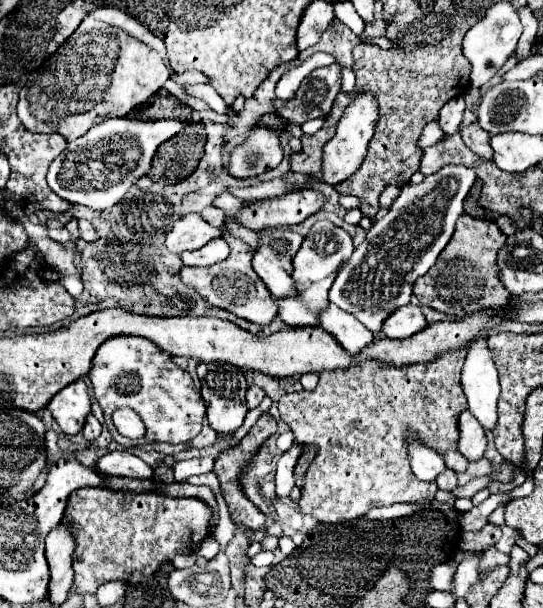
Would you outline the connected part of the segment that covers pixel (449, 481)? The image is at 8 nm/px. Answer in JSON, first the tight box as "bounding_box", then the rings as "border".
{"bounding_box":[437,471,457,491],"border":[[[445,471],[445,473],[441,473],[441,475],[437,477],[437,485],[439,485],[439,489],[443,489],[443,491],[455,491],[455,489],[457,489],[457,475],[455,475],[455,471]]]}

